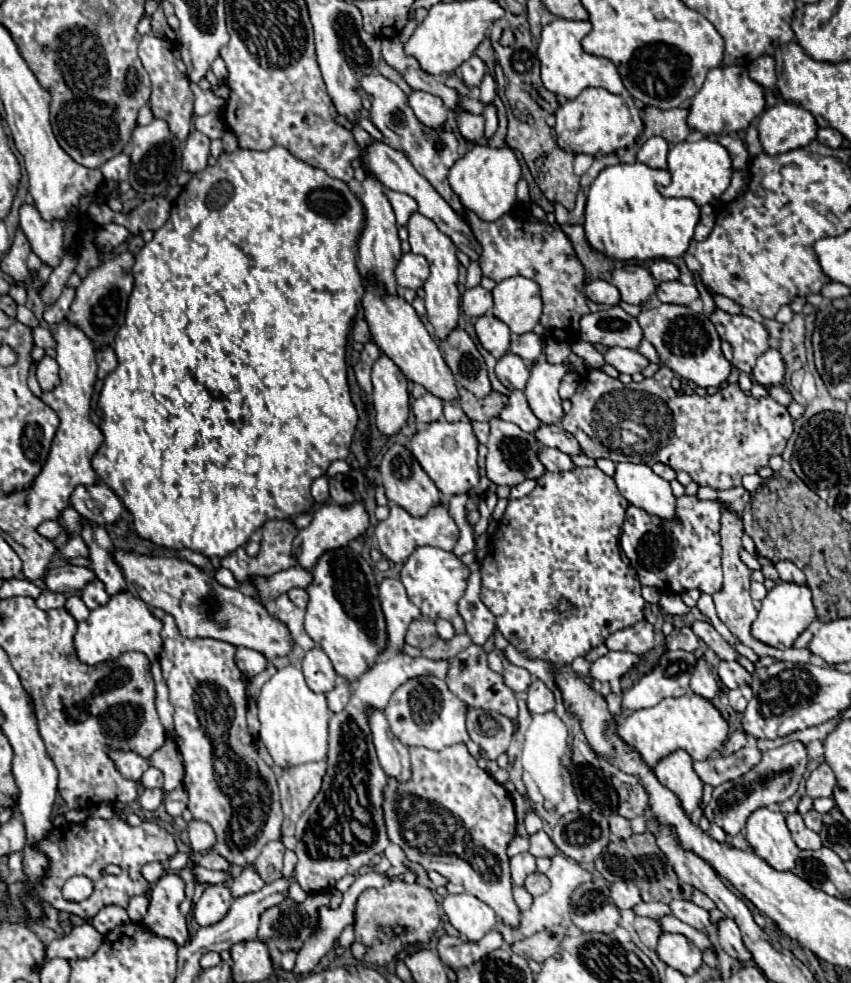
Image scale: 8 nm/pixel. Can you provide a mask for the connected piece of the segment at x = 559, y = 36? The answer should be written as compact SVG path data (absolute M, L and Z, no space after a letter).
M556 18L542 30L536 56L540 60L540 78L546 90L554 92L556 96L564 96L568 100L576 98L584 88L592 88L592 86L606 88L612 94L624 92L616 66L608 58L592 56L582 50L580 42L590 30L592 30L590 22L574 22L574 20L564 20L564 18Z

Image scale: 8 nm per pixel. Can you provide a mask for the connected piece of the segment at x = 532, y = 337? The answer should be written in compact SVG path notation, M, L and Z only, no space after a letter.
M522 334L522 336L512 336L512 344L510 344L510 352L520 356L522 360L528 360L528 364L534 364L542 358L542 340L534 334Z

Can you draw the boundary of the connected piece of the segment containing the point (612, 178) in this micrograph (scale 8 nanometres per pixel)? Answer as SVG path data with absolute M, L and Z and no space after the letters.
M642 162L608 166L590 184L584 232L592 250L612 260L670 260L682 256L700 220L700 208L690 198L664 198L658 186L668 186L668 170L652 170Z

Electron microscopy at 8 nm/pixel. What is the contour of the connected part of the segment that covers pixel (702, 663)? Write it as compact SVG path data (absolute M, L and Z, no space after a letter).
M698 660L698 666L692 674L690 680L690 690L706 700L712 700L718 694L718 686L716 686L716 678L712 674L712 670L708 668L706 660Z

